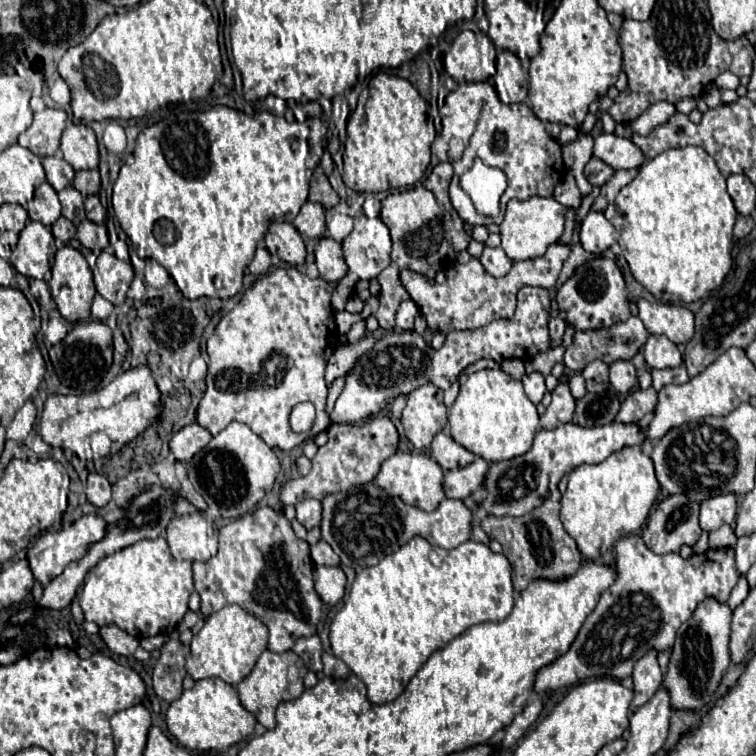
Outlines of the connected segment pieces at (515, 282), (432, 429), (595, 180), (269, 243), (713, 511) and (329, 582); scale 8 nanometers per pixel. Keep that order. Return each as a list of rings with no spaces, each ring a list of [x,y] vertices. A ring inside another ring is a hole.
[[[552,244],[548,246],[546,254],[540,258],[532,260],[522,260],[514,262],[510,272],[502,278],[490,276],[482,264],[476,258],[470,258],[468,264],[458,264],[454,262],[452,268],[448,268],[448,278],[444,284],[438,284],[414,270],[402,270],[400,272],[400,282],[426,318],[428,330],[432,332],[442,332],[448,334],[452,330],[474,330],[480,326],[486,326],[492,320],[500,318],[512,318],[514,316],[514,306],[516,306],[516,292],[522,286],[542,286],[546,290],[552,290],[558,274],[562,270],[564,260],[570,254],[568,244]]]
[[[434,384],[418,386],[408,394],[408,404],[402,412],[402,426],[406,438],[414,448],[424,450],[432,444],[432,438],[446,426],[446,404],[444,392]]]
[[[592,158],[592,160],[586,164],[584,174],[586,174],[586,178],[588,178],[588,182],[590,182],[592,186],[604,186],[604,184],[610,180],[610,176],[614,174],[614,170],[612,170],[606,162],[602,162],[602,160],[598,160],[598,158]]]
[[[274,222],[268,232],[266,232],[266,248],[270,254],[276,254],[280,260],[292,264],[292,266],[302,266],[306,258],[306,246],[302,242],[300,232],[288,224],[288,222]]]
[[[720,494],[708,498],[700,506],[700,526],[702,530],[716,530],[722,524],[732,524],[736,516],[736,496],[734,494]]]
[[[316,566],[314,568],[314,586],[318,596],[326,604],[336,604],[344,596],[346,574],[340,566]]]

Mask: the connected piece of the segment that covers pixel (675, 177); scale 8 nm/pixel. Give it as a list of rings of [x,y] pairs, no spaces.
[[[700,146],[672,148],[644,162],[638,176],[620,190],[604,216],[620,232],[620,246],[632,276],[662,302],[688,304],[706,298],[732,268],[733,228],[738,212],[726,192],[726,178]]]

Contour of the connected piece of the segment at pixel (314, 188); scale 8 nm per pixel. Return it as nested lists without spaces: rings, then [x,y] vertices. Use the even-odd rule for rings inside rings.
[[[320,166],[316,168],[316,172],[314,172],[312,180],[310,180],[310,198],[308,200],[322,204],[326,210],[334,208],[340,202],[338,194],[332,190],[332,186],[330,186],[330,182],[328,182],[328,178],[322,172]]]

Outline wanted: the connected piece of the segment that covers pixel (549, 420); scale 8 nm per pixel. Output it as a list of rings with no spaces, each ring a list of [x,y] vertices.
[[[560,382],[552,392],[552,404],[546,408],[544,416],[540,418],[542,428],[556,428],[560,424],[572,422],[574,414],[574,396],[570,394],[568,382]]]

